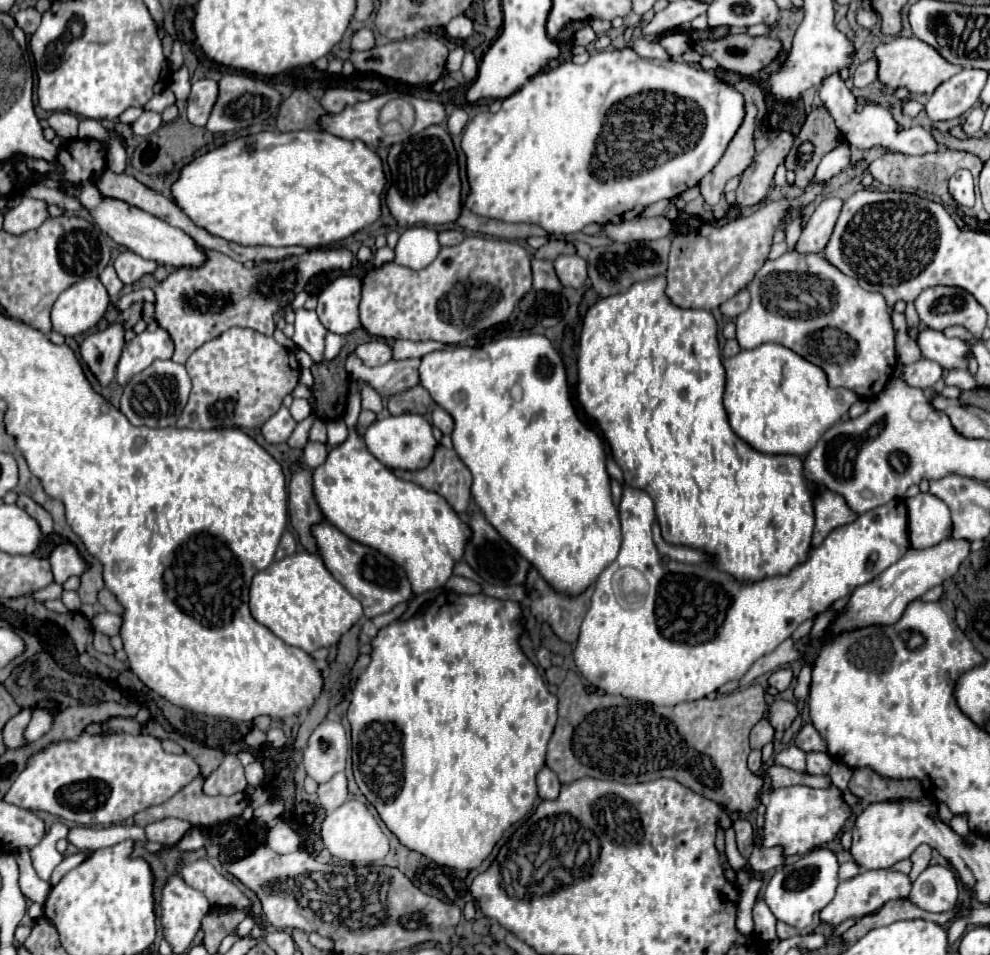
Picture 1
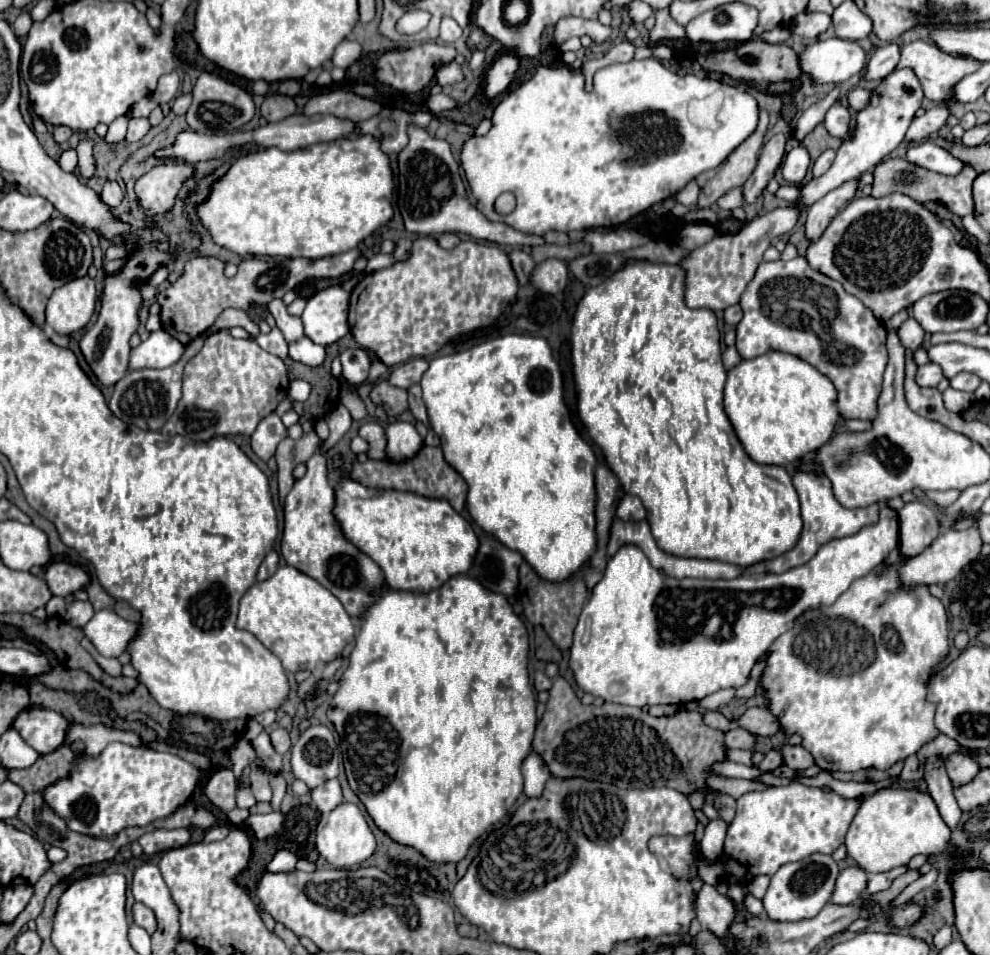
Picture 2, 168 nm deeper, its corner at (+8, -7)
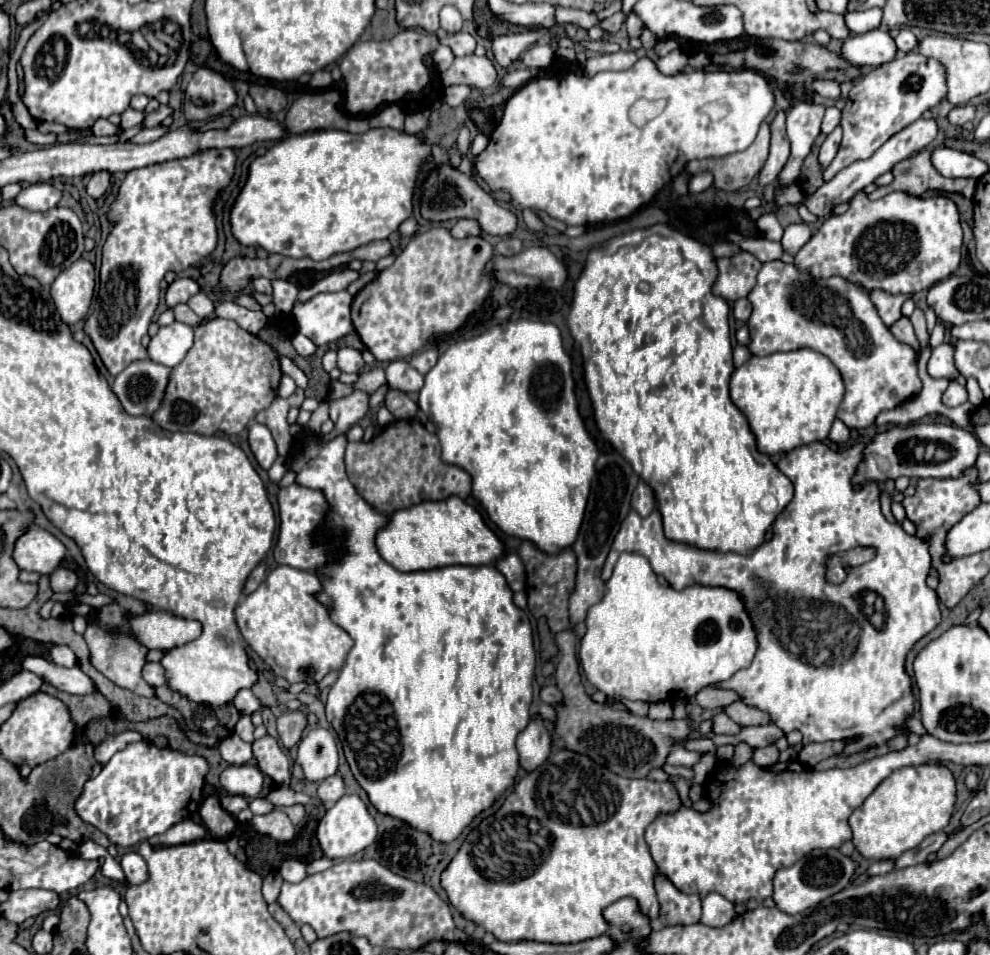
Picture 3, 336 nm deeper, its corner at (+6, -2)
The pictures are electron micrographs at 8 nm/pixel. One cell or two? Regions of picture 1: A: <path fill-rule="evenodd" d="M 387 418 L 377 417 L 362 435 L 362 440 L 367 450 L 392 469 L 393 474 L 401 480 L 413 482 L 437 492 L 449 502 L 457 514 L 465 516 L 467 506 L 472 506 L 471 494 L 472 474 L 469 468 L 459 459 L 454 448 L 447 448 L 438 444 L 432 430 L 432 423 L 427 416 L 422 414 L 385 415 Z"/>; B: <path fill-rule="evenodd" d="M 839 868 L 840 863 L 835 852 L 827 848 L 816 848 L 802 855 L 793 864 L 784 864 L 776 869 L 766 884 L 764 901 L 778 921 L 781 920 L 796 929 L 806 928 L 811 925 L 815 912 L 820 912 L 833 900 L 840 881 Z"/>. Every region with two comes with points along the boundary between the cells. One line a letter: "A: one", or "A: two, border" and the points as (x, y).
A: two, border (438, 444), (432, 453), (432, 457), (423, 467), (411, 470), (392, 469)
B: one

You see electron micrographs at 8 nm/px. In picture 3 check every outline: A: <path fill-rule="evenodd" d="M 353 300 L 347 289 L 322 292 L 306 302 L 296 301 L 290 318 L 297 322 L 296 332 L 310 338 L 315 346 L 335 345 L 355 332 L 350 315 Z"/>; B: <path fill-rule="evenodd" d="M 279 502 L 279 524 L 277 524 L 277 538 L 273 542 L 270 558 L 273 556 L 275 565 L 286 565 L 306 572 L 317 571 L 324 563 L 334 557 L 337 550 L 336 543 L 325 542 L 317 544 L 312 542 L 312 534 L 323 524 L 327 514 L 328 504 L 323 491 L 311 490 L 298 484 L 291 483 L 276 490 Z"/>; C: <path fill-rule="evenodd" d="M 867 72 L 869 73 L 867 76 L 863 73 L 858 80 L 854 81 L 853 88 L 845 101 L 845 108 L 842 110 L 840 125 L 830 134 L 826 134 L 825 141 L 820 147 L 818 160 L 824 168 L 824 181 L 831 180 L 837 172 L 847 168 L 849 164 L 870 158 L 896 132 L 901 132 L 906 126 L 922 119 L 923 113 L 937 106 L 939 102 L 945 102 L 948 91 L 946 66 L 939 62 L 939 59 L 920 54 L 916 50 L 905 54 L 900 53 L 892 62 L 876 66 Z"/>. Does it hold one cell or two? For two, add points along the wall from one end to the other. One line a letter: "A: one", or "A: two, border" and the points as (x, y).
A: one
B: one
C: two, border (840, 125), (841, 139), (838, 149), (826, 166), (826, 169)

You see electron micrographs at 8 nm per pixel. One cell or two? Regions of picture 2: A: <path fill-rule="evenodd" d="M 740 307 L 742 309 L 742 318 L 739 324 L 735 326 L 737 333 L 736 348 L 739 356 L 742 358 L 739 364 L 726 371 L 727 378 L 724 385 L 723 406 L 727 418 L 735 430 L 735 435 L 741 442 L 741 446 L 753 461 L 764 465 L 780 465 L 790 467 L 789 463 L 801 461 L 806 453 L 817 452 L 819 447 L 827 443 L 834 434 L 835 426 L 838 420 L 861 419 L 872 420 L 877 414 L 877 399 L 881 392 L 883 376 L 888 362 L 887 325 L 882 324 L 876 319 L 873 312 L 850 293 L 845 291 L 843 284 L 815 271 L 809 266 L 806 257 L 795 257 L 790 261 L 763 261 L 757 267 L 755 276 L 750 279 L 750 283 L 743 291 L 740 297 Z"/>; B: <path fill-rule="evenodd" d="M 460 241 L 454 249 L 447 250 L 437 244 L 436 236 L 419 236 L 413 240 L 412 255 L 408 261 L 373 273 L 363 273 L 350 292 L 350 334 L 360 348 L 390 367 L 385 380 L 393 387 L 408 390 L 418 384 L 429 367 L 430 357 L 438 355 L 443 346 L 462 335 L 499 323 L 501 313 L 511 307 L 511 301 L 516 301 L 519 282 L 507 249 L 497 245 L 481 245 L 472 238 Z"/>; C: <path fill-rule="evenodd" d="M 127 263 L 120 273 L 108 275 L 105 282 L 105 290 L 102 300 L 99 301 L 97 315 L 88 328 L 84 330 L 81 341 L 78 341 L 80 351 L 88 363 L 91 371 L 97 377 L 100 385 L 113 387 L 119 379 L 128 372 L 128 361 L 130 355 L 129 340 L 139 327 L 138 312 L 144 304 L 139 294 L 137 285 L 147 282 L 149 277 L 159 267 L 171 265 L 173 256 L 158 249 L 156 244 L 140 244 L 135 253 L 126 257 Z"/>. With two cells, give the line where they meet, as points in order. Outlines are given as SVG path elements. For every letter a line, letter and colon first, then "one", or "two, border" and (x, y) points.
A: two, border (742, 360), (768, 350), (789, 352), (802, 358), (830, 380), (837, 395), (841, 418)
B: two, border (427, 359), (425, 357), (413, 357), (390, 368)
C: one

